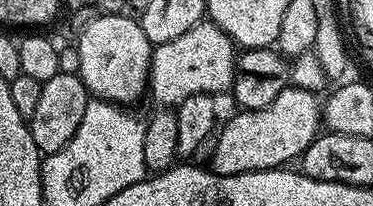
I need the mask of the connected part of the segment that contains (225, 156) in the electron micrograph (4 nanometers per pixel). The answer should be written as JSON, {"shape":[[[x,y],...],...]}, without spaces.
{"shape":[[[288,87],[281,91],[281,95],[277,95],[277,99],[273,99],[273,103],[269,103],[269,107],[235,111],[224,125],[222,122],[218,130],[217,140],[214,142],[215,150],[212,151],[209,162],[211,172],[217,175],[245,175],[253,171],[287,167],[298,162],[309,147],[309,143],[313,143],[313,139],[321,132],[323,111],[321,101],[315,97],[318,96],[312,90]]]}

